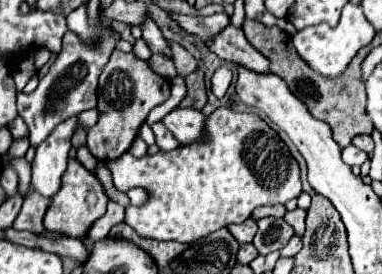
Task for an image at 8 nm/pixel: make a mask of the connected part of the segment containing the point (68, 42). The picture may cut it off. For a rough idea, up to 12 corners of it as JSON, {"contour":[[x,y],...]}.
{"contour":[[73,32],[17,110],[37,148],[63,120],[97,106],[117,32],[85,48]]}

